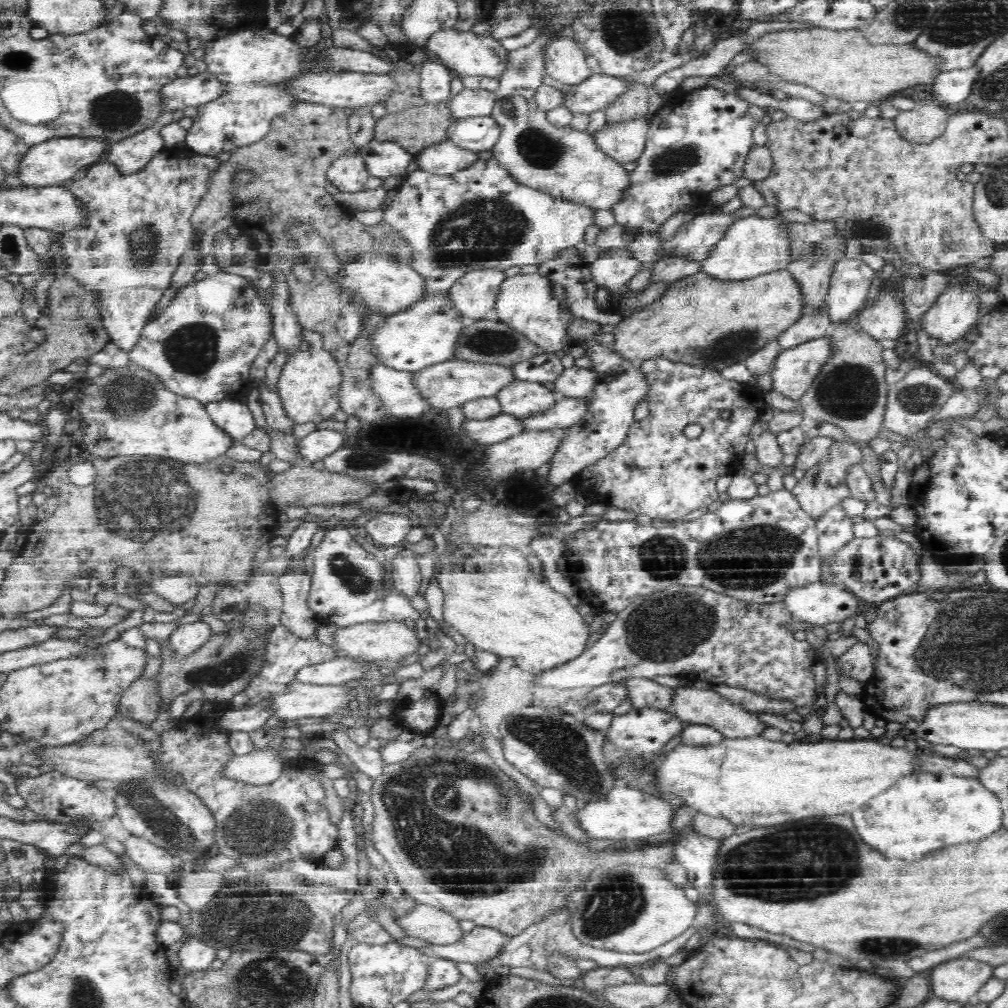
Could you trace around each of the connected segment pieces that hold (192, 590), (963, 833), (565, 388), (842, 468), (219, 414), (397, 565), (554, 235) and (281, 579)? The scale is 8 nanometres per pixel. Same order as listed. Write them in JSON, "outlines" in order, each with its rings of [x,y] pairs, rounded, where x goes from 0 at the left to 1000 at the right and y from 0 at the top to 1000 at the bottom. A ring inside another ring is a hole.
{"outlines":[[[[184,567],[167,569],[151,576],[151,588],[179,601],[194,592],[198,582],[196,576]]],[[[904,767],[891,772],[883,782],[879,782],[875,788],[867,790],[865,794],[861,794],[855,802],[847,806],[847,817],[853,829],[857,831],[857,835],[871,841],[879,849],[899,851],[899,853],[913,851],[940,837],[972,833],[995,819],[991,793],[984,790],[966,771],[954,771],[942,767]]],[[[562,365],[559,371],[551,377],[551,387],[557,393],[573,393],[581,394],[587,392],[590,388],[591,382],[594,380],[595,371],[591,370],[589,366]]],[[[831,438],[831,442],[827,443],[826,455],[822,458],[803,464],[797,474],[795,474],[788,484],[784,487],[796,503],[797,507],[806,511],[810,516],[813,516],[817,509],[824,504],[833,500],[834,496],[844,492],[841,481],[839,480],[839,464],[847,458],[855,458],[858,454],[858,448],[854,443],[843,439]]],[[[243,396],[212,397],[201,400],[204,409],[214,419],[216,424],[222,426],[228,434],[235,438],[249,431],[255,424],[252,413],[246,406]]],[[[407,545],[397,547],[386,560],[391,576],[394,577],[399,588],[410,593],[419,579],[419,567],[415,561],[415,551]]],[[[474,159],[468,166],[449,174],[432,174],[415,167],[400,176],[387,202],[380,208],[380,217],[388,222],[410,246],[408,262],[427,282],[427,293],[445,291],[452,279],[463,270],[476,266],[518,265],[535,263],[550,256],[558,246],[570,244],[580,236],[581,227],[589,222],[591,206],[573,202],[542,189],[518,183],[507,174],[496,159]]],[[[304,542],[300,548],[288,551],[284,565],[274,571],[276,583],[281,591],[281,607],[277,618],[299,634],[312,631],[316,619],[312,606],[304,601],[308,570],[303,563],[303,554],[310,548],[310,544]]]]}

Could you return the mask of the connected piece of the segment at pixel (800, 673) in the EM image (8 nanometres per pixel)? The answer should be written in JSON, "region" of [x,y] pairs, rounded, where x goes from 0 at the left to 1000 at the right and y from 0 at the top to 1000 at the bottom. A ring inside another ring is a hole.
{"region":[[[669,579],[664,583],[653,585],[647,589],[630,592],[629,595],[622,599],[617,607],[612,608],[611,614],[601,620],[597,631],[586,641],[583,642],[579,649],[576,649],[571,656],[561,659],[560,662],[551,663],[548,666],[538,668],[538,675],[534,675],[534,679],[544,682],[552,682],[560,685],[560,683],[573,683],[573,681],[592,682],[605,678],[622,676],[623,674],[647,674],[649,671],[674,671],[680,674],[686,674],[688,677],[709,677],[710,679],[721,679],[722,681],[737,681],[748,687],[755,687],[764,692],[775,692],[776,694],[789,694],[795,702],[800,703],[802,698],[809,695],[810,675],[808,674],[808,659],[812,656],[810,642],[798,635],[790,635],[780,619],[786,619],[790,616],[786,603],[779,596],[761,596],[756,599],[755,596],[736,595],[735,592],[724,591],[723,588],[708,587],[694,581],[675,581]]]}

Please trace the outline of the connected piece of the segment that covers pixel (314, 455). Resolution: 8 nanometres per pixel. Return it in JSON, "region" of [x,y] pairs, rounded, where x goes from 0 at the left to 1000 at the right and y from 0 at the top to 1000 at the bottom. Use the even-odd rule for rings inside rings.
{"region":[[[315,425],[300,436],[298,447],[305,452],[305,458],[308,458],[309,462],[313,457],[338,444],[343,435],[344,431],[341,428]]]}

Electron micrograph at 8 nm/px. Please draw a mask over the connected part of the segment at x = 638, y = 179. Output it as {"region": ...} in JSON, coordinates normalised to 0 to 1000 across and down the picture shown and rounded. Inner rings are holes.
{"region":[[[706,85],[672,92],[643,121],[640,148],[627,171],[628,185],[619,198],[606,206],[611,224],[629,237],[637,229],[651,229],[667,212],[675,211],[676,205],[698,200],[703,196],[703,190],[712,184],[729,182],[737,175],[744,150],[749,146],[746,131],[755,123],[760,112],[760,107],[742,103],[730,93],[722,93]]]}

